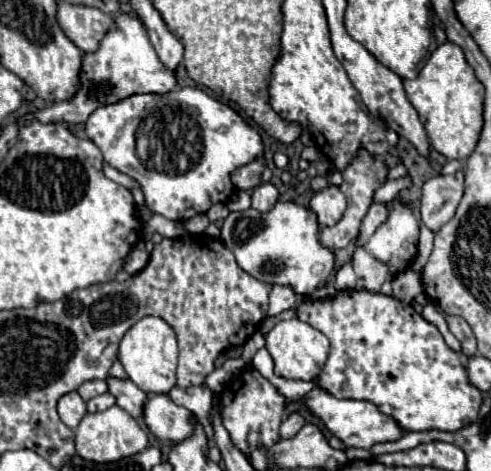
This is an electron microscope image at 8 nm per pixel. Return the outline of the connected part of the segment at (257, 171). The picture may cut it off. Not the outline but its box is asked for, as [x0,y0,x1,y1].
[231,161,265,189]

